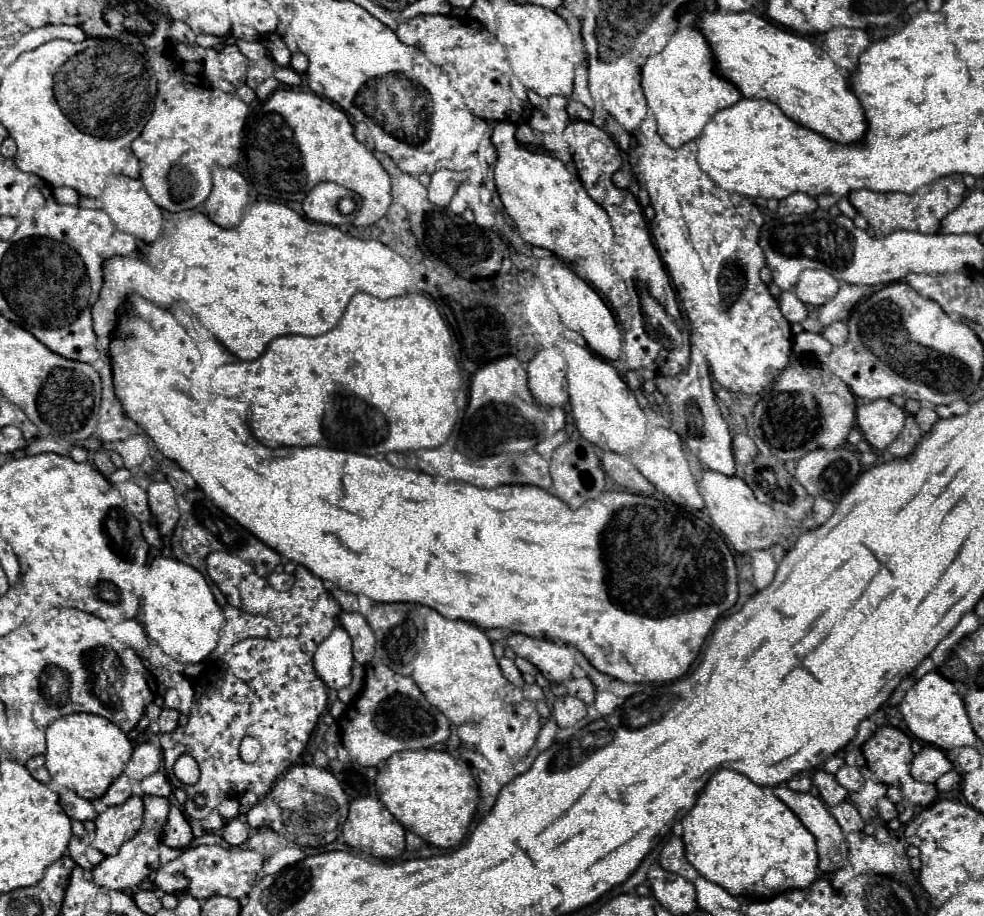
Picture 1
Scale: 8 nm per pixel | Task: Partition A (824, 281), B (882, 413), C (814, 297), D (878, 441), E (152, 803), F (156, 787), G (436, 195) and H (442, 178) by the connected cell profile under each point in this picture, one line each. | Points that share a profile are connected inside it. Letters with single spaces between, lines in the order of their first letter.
A C
B D
E
F
G H

